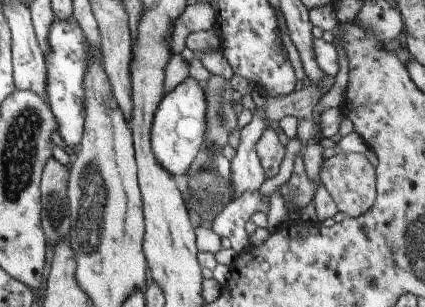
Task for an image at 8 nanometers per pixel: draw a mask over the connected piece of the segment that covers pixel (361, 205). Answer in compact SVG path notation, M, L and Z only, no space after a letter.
M338 153L321 164L321 182L331 194L336 207L347 217L361 216L369 210L377 198L376 168L364 154Z

